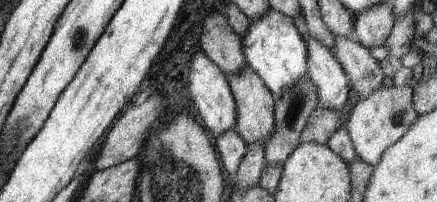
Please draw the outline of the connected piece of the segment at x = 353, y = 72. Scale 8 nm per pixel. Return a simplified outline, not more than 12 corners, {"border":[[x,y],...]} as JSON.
{"border":[[335,36],[334,57],[350,88],[367,98],[383,86],[380,63]]}

